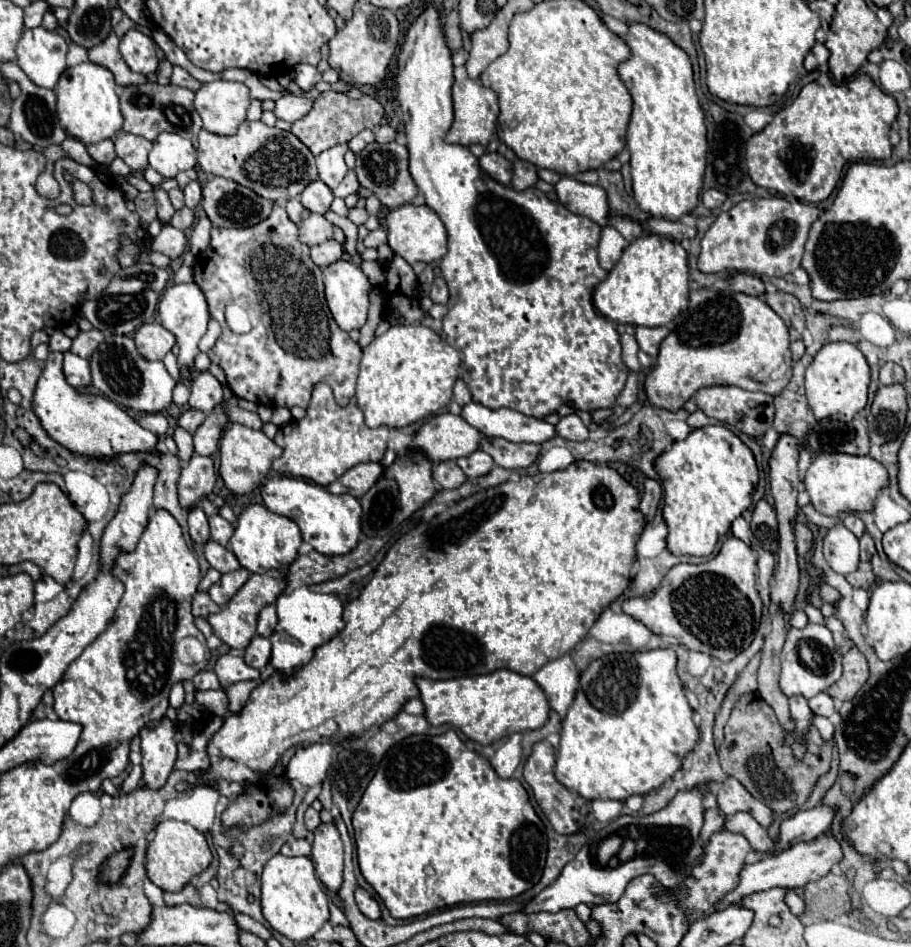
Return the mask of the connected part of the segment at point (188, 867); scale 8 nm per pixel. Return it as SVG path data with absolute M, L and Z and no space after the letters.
M161 821L157 835L147 847L147 877L163 891L181 891L211 863L211 849L203 833L183 821Z

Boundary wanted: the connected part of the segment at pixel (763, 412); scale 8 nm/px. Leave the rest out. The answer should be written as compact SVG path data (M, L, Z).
M717 385L717 387L705 387L699 389L695 395L697 407L713 419L719 419L731 427L737 427L741 433L747 433L751 437L761 437L773 423L773 397L761 391L745 391L741 387L731 387L731 385Z

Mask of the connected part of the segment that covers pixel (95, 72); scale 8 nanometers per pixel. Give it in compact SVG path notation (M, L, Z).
M85 61L65 69L63 75L59 77L59 83L55 85L55 95L57 95L57 117L63 131L83 141L85 145L111 139L123 127L117 83L111 71L107 71L105 67L99 67L97 63Z

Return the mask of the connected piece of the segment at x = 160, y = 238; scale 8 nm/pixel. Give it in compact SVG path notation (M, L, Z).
M163 225L161 233L153 239L151 243L151 249L153 251L159 251L171 259L175 257L181 257L183 251L185 251L185 245L187 245L187 239L185 239L185 233L171 227L171 225Z

